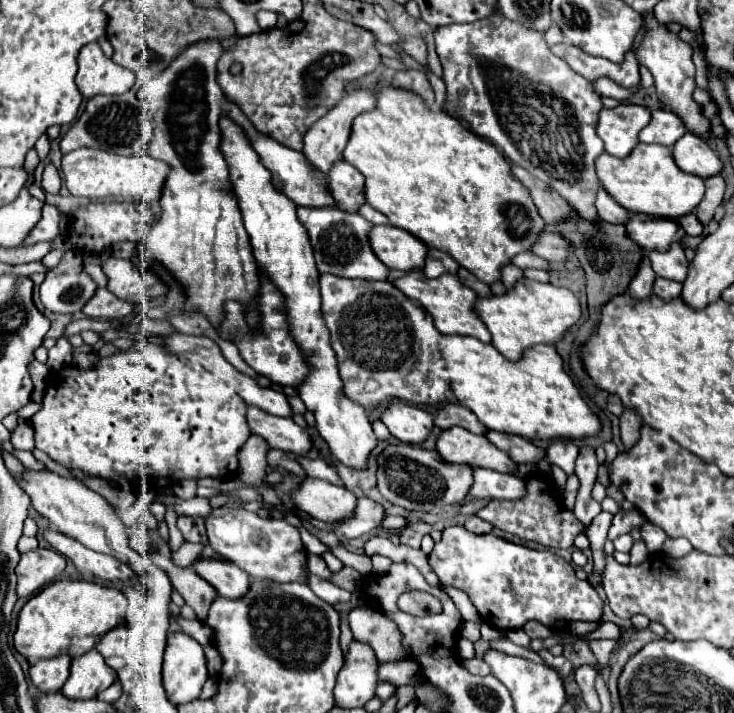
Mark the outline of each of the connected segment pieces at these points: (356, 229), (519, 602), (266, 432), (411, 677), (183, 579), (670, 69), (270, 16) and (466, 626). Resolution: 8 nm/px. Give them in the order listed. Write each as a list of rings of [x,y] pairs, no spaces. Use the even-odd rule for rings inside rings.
[[[298,206],[298,218],[306,226],[310,234],[310,242],[314,248],[314,258],[320,274],[336,274],[344,278],[364,278],[364,280],[388,280],[388,266],[378,260],[370,246],[370,230],[372,224],[364,220],[358,212],[344,212],[338,208],[326,208],[326,228],[312,224],[308,220],[312,208]]]
[[[448,526],[428,562],[444,586],[466,592],[482,622],[498,630],[522,628],[528,620],[564,630],[570,622],[602,620],[604,614],[604,602],[588,580],[578,580],[572,564],[550,550],[532,550],[494,534],[478,536],[464,526]]]
[[[248,406],[248,422],[252,432],[260,434],[270,444],[270,448],[294,452],[300,456],[312,450],[310,434],[304,428],[300,428],[292,418],[272,416],[264,410],[258,410],[256,406]]]
[[[402,660],[402,662],[378,661],[378,676],[380,680],[388,680],[394,686],[402,684],[416,684],[420,678],[420,666],[414,660]]]
[[[160,554],[160,562],[158,566],[162,570],[166,570],[174,590],[180,592],[180,596],[186,600],[186,604],[190,608],[194,608],[198,620],[206,620],[208,616],[208,608],[210,604],[218,598],[218,592],[204,580],[200,578],[192,568],[178,568],[170,562],[170,556],[162,556]]]
[[[654,14],[644,16],[644,24],[648,28],[648,34],[642,42],[642,46],[638,48],[636,56],[640,60],[640,64],[644,64],[652,76],[654,76],[654,86],[658,90],[658,98],[662,104],[666,104],[674,114],[678,114],[678,118],[684,122],[686,130],[700,136],[702,140],[706,140],[712,148],[716,148],[716,140],[712,136],[712,124],[710,120],[702,114],[702,106],[694,100],[694,90],[696,90],[696,66],[692,62],[692,54],[694,48],[680,40],[676,34],[670,34],[666,30],[666,26],[662,26],[660,22],[656,22]]]
[[[260,10],[256,12],[256,22],[262,30],[266,28],[274,28],[276,26],[276,14],[274,12],[268,12],[268,10]]]
[[[469,621],[463,622],[460,628],[460,635],[472,642],[479,640],[481,638],[479,625]]]

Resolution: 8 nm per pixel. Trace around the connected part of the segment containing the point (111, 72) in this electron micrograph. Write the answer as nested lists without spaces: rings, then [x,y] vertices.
[[[86,44],[78,54],[76,86],[86,100],[100,94],[124,94],[134,86],[134,74],[108,58],[98,44]]]

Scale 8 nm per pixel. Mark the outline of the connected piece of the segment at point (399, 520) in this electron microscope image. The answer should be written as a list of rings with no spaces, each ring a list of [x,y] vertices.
[[[388,514],[388,516],[384,518],[382,526],[388,528],[388,530],[402,530],[402,528],[408,526],[408,520],[406,520],[404,516],[390,516],[390,514]]]

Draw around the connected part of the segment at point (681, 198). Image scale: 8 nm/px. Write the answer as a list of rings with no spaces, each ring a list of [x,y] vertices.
[[[638,144],[624,160],[604,152],[596,160],[596,174],[604,190],[630,212],[676,220],[682,214],[690,214],[704,198],[704,180],[682,172],[676,166],[670,148],[660,144]]]

